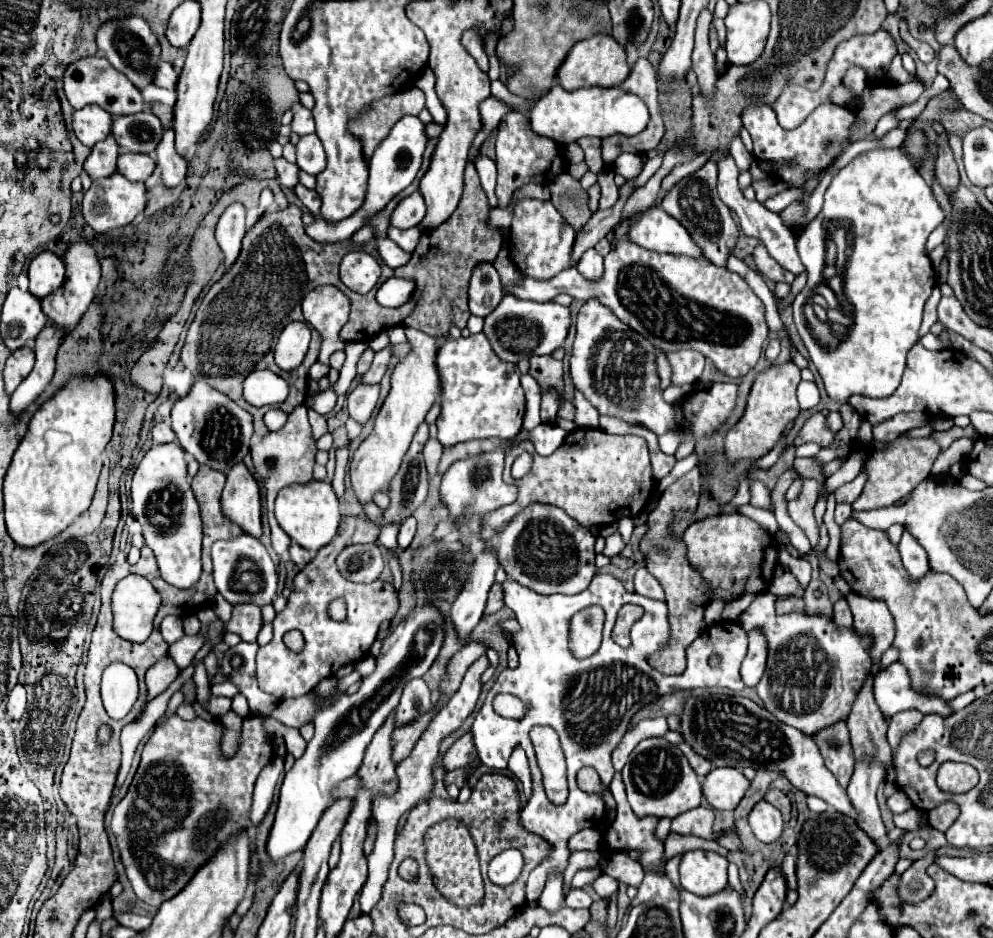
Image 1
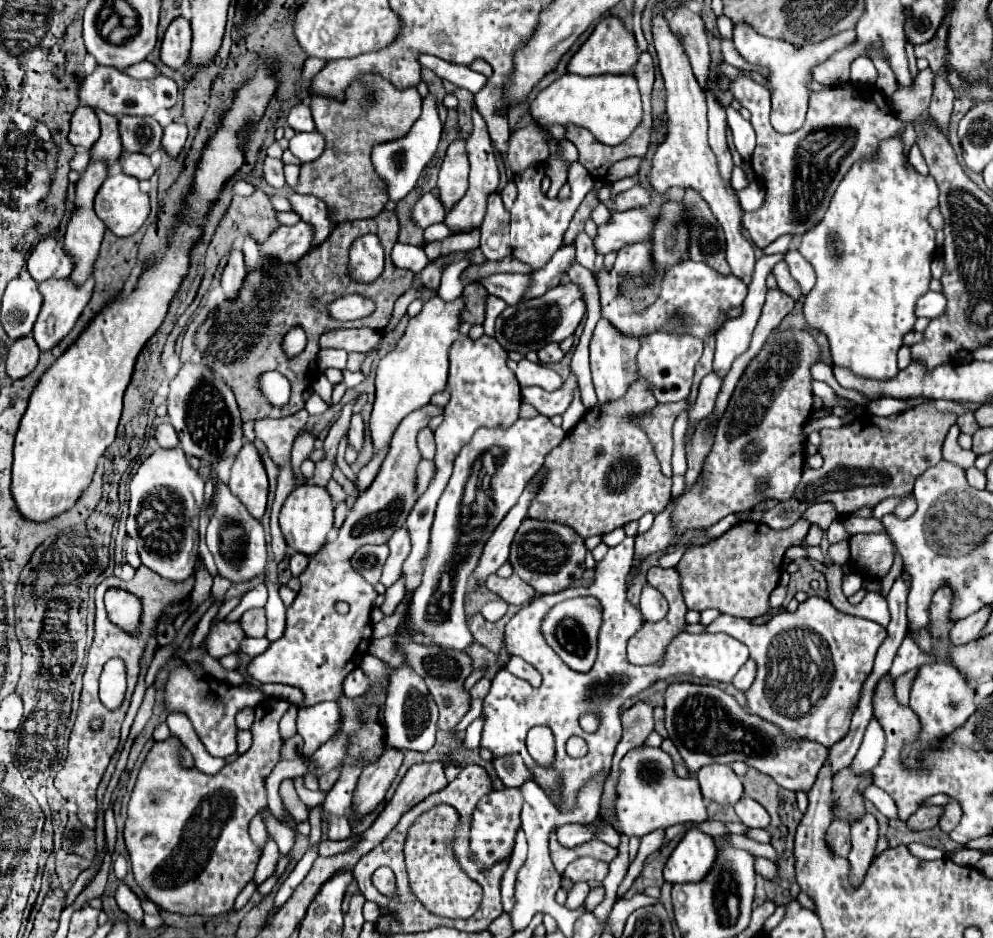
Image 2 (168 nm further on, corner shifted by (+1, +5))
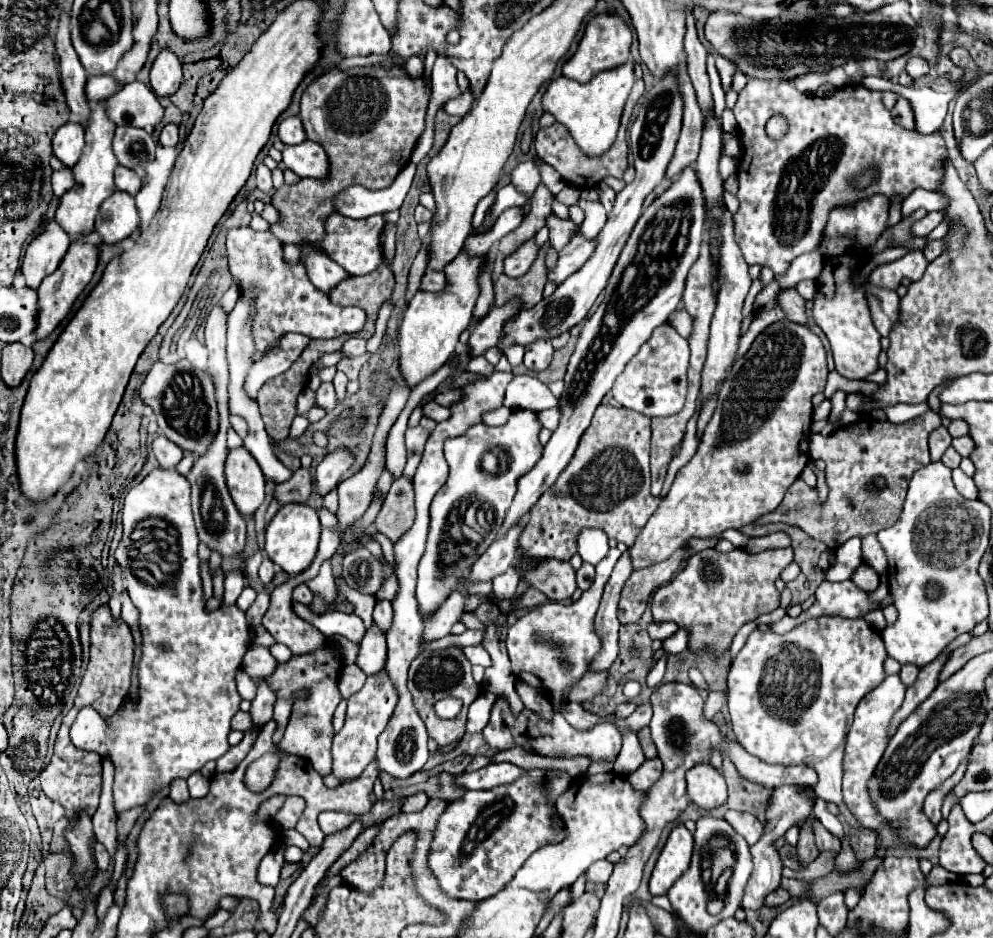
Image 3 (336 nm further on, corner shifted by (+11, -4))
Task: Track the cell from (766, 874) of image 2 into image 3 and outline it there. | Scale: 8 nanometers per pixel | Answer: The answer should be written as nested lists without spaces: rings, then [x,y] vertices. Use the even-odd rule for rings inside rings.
[[[775,890],[775,892],[771,892],[771,894],[765,898],[765,906],[779,906],[779,904],[787,902],[789,898],[791,898],[789,892],[785,892],[785,890]]]

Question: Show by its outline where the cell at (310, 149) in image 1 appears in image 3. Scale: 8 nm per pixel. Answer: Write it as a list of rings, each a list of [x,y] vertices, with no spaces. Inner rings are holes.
[[[305,140],[295,146],[285,146],[283,164],[299,178],[325,178],[329,174],[329,162],[323,146],[313,140]]]

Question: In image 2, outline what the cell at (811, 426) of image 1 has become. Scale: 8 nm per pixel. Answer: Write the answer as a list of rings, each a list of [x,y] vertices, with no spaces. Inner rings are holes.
[[[919,405],[911,411],[907,409],[899,413],[895,419],[863,413],[839,429],[821,429],[823,467],[805,471],[799,483],[801,491],[795,491],[791,501],[777,503],[769,509],[761,521],[771,529],[789,529],[809,505],[821,501],[831,503],[839,519],[847,519],[855,511],[875,507],[889,497],[901,499],[893,509],[893,515],[901,519],[911,517],[917,509],[915,499],[909,497],[913,483],[925,469],[941,459],[945,435],[955,419],[957,415],[951,411],[939,411],[933,405]]]

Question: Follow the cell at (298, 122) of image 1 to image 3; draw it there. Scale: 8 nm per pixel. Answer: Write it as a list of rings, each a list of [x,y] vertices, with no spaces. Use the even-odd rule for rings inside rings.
[[[287,116],[281,120],[277,136],[281,138],[281,142],[285,144],[299,144],[305,140],[305,130],[301,124],[299,116]]]

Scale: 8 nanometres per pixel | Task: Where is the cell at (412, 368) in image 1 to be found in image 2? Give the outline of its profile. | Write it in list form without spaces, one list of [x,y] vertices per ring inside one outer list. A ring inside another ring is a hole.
[[[429,265],[421,273],[421,281],[425,287],[429,287],[435,295],[423,303],[423,309],[419,315],[411,317],[405,335],[397,343],[397,347],[385,355],[377,365],[375,375],[375,405],[371,413],[369,431],[373,437],[375,451],[389,445],[397,425],[407,417],[411,411],[423,407],[429,403],[431,395],[445,389],[447,383],[447,371],[449,371],[449,349],[455,339],[459,339],[459,325],[461,325],[461,313],[463,313],[463,297],[457,297],[453,303],[443,301],[437,297],[439,291],[439,277],[441,269],[439,265]]]

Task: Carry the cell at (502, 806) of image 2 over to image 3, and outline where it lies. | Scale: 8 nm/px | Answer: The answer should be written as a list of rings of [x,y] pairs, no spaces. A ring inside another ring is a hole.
[[[529,770],[521,780],[513,784],[495,786],[493,790],[469,790],[463,798],[457,798],[449,804],[445,814],[439,818],[435,828],[435,838],[431,844],[429,866],[439,878],[441,888],[453,898],[465,900],[485,900],[503,890],[513,874],[523,866],[523,862],[541,846],[555,844],[565,838],[565,830],[553,832],[551,828],[551,806],[547,804],[545,792],[541,788],[541,780],[551,776],[547,770]]]

